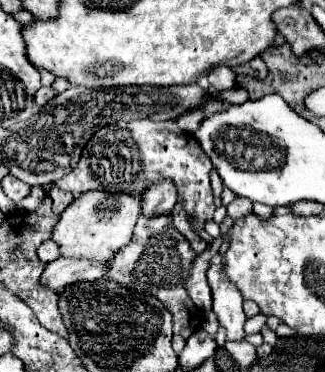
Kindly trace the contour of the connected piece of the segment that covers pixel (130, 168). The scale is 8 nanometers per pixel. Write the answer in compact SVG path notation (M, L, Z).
M149 119L141 121L117 121L101 127L85 145L77 167L63 179L55 181L53 187L61 187L75 195L85 191L107 191L107 193L131 193L143 195L143 191L163 177L169 177L179 193L179 201L189 213L191 225L203 227L205 221L213 219L213 193L210 181L211 161L205 157L197 139L191 133L181 131L173 121L155 123Z

